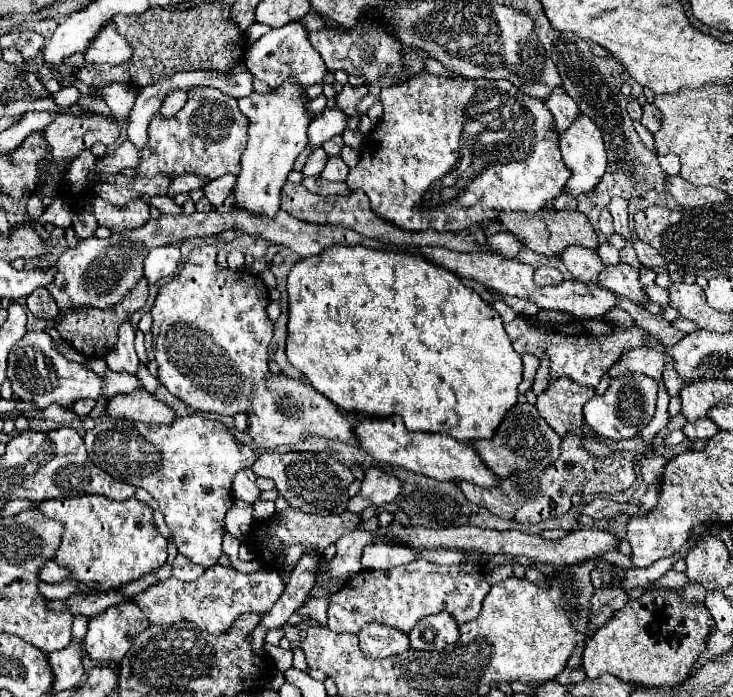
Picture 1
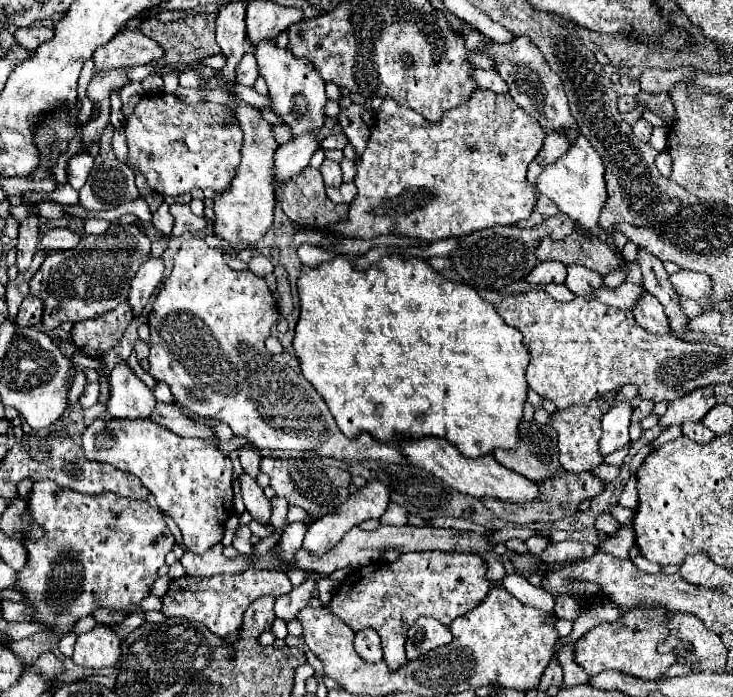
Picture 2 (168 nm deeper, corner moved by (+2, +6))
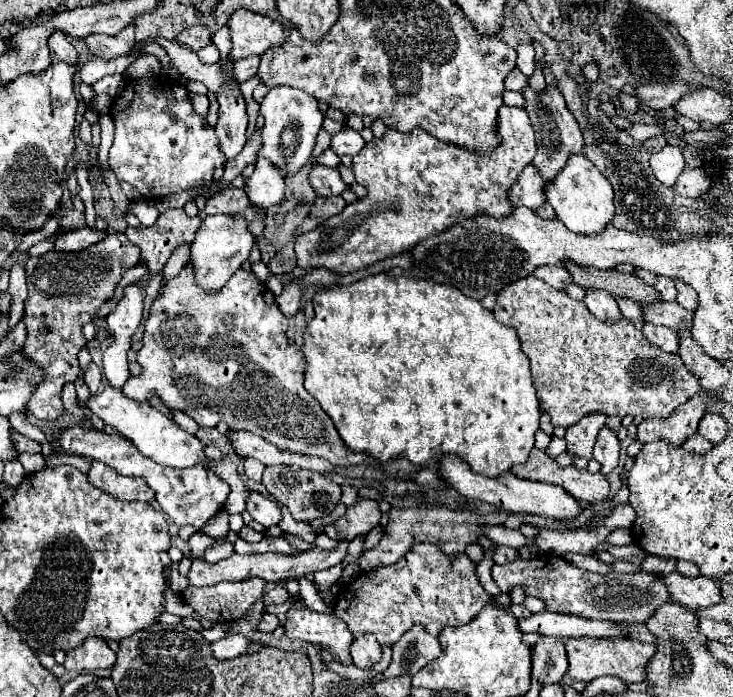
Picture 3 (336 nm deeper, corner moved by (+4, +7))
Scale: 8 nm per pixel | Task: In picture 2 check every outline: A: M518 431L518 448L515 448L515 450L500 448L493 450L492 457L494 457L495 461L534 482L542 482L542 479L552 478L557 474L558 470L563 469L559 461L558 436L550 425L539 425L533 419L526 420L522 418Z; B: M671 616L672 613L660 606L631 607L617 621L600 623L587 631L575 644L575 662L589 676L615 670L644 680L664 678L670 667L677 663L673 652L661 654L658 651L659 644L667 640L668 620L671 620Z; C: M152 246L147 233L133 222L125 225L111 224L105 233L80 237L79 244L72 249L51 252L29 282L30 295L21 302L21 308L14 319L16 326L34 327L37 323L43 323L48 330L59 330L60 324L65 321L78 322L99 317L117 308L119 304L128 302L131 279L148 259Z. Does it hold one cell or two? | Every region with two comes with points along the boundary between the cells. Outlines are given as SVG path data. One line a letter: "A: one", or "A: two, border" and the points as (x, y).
A: one
B: one
C: two, border (30, 294), (34, 294), (43, 304), (42, 322)

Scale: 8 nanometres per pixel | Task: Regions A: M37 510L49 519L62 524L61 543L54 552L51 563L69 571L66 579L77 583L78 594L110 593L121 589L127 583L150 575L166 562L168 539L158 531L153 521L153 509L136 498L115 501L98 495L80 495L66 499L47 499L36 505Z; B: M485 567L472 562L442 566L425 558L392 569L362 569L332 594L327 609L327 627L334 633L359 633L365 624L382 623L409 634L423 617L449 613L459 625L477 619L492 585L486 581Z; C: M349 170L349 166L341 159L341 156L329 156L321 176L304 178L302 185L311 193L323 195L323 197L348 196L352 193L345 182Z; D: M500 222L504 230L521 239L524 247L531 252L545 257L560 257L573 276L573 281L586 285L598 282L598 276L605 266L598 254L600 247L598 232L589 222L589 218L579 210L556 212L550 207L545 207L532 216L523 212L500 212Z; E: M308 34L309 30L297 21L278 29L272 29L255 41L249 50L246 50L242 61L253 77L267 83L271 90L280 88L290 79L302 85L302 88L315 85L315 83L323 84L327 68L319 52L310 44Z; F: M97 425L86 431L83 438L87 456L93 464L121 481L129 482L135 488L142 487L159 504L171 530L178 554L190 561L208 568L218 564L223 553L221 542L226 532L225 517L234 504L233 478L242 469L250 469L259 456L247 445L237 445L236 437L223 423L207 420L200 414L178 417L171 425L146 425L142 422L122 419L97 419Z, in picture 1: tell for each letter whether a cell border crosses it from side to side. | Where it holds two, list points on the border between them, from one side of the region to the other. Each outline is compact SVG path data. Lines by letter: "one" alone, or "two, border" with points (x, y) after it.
A: one
B: one
C: two, border (319, 176), (329, 181), (344, 182)
D: two, border (597, 252), (575, 244), (568, 247), (560, 256)
E: one
F: one

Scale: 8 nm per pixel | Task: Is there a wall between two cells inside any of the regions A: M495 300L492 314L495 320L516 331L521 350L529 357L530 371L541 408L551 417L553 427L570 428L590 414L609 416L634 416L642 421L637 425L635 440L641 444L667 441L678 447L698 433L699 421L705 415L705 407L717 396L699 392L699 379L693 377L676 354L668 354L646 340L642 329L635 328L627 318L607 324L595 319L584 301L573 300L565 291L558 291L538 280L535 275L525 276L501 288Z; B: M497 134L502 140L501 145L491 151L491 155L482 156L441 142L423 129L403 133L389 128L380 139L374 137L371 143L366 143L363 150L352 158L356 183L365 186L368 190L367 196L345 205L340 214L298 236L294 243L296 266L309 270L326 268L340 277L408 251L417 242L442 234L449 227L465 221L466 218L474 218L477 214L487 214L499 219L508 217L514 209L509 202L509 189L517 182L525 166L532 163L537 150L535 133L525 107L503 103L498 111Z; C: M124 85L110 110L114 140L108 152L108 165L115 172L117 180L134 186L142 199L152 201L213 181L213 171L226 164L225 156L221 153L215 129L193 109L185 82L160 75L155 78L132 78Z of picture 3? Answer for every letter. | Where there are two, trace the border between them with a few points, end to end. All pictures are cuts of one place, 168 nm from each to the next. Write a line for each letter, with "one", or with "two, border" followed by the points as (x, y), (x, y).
A: two, border (699, 392), (692, 395), (666, 417), (642, 419)
B: one
C: one

